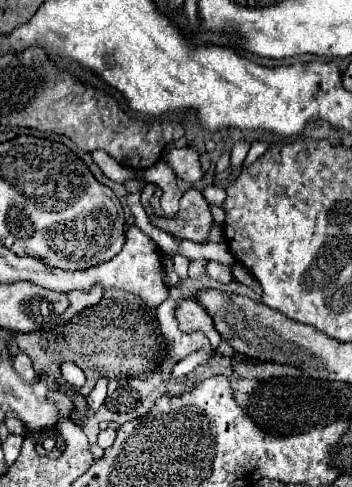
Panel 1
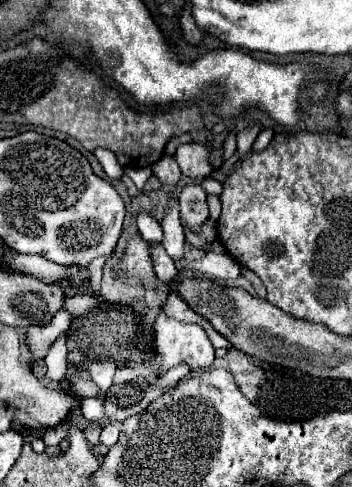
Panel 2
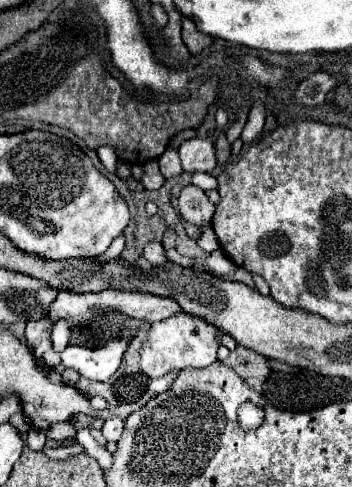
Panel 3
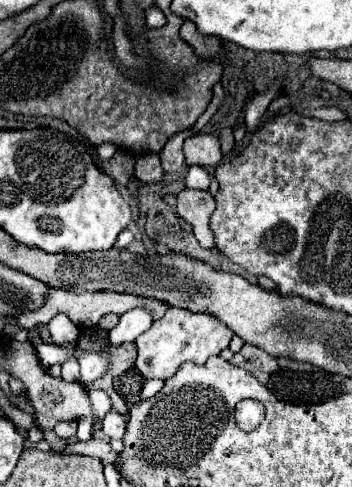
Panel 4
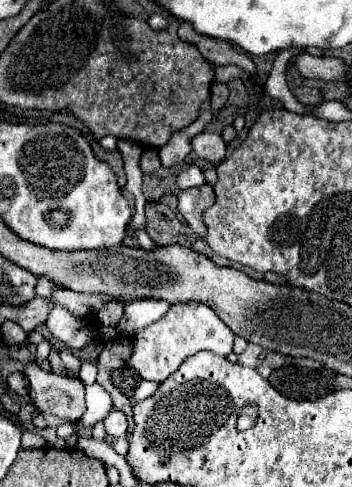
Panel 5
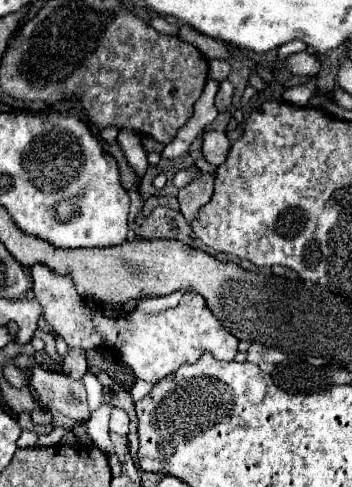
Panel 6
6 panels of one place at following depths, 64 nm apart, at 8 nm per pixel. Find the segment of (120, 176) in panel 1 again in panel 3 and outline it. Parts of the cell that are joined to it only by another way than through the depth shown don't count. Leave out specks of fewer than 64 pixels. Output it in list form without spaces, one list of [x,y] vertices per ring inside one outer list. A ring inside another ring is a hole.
[[[100,146],[96,152],[98,152],[98,158],[102,160],[102,164],[106,166],[106,170],[112,172],[112,174],[116,174],[118,157],[115,151],[110,146]]]

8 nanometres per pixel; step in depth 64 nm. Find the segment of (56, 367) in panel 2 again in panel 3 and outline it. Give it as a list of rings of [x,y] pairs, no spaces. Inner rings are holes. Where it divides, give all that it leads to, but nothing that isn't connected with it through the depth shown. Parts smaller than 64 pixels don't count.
[[[58,320],[58,324],[54,326],[54,332],[52,332],[54,352],[62,352],[64,346],[68,346],[68,340],[70,340],[70,328],[64,320]]]

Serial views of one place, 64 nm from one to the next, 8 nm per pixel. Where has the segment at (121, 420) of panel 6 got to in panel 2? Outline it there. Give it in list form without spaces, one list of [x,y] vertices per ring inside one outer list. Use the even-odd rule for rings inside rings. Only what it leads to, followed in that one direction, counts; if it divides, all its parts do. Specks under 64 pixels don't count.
[[[108,424],[106,428],[102,428],[100,444],[104,444],[104,446],[114,446],[116,440],[118,440],[118,434],[120,434],[120,424]]]

